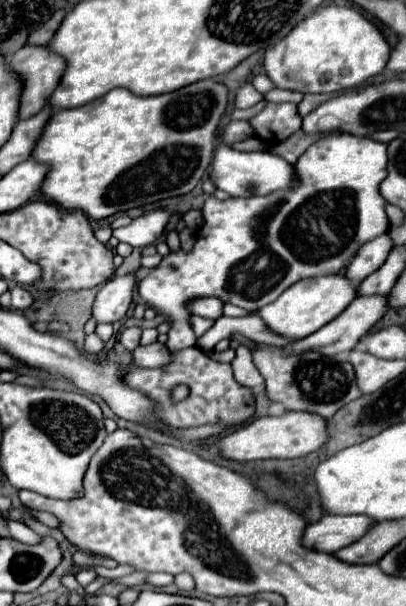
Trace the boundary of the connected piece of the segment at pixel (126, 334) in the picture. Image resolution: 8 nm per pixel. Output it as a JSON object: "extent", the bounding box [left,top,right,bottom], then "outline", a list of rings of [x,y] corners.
{"extent":[121,327,141,351],"outline":[[[129,327],[121,333],[121,343],[125,349],[133,351],[139,347],[139,337],[141,337],[141,329],[139,327]]]}

